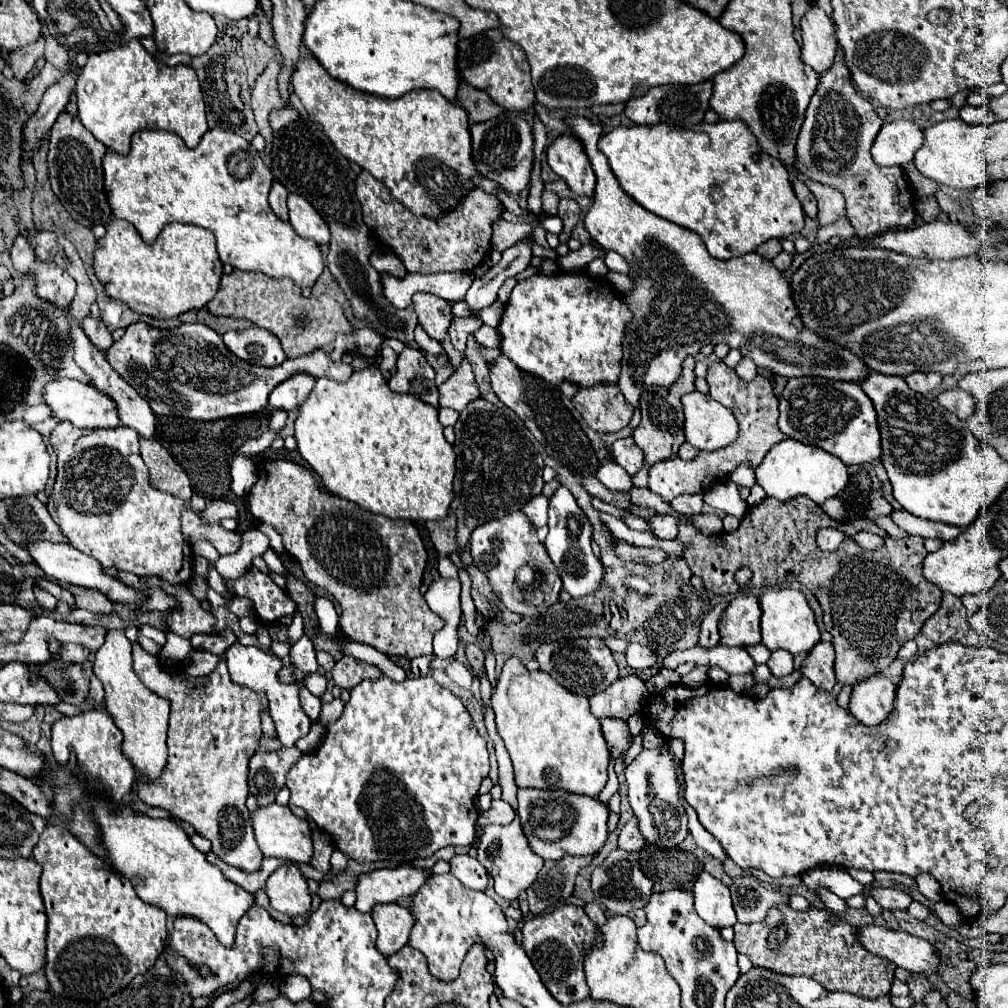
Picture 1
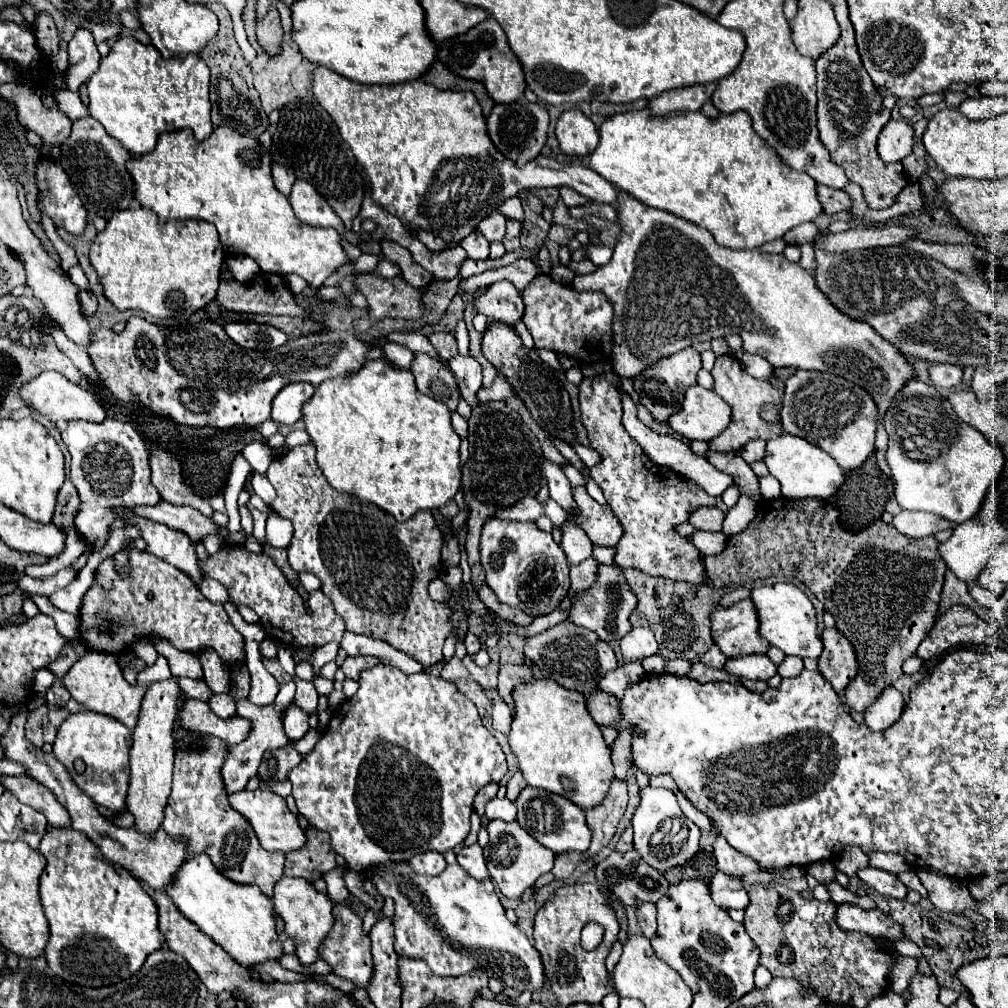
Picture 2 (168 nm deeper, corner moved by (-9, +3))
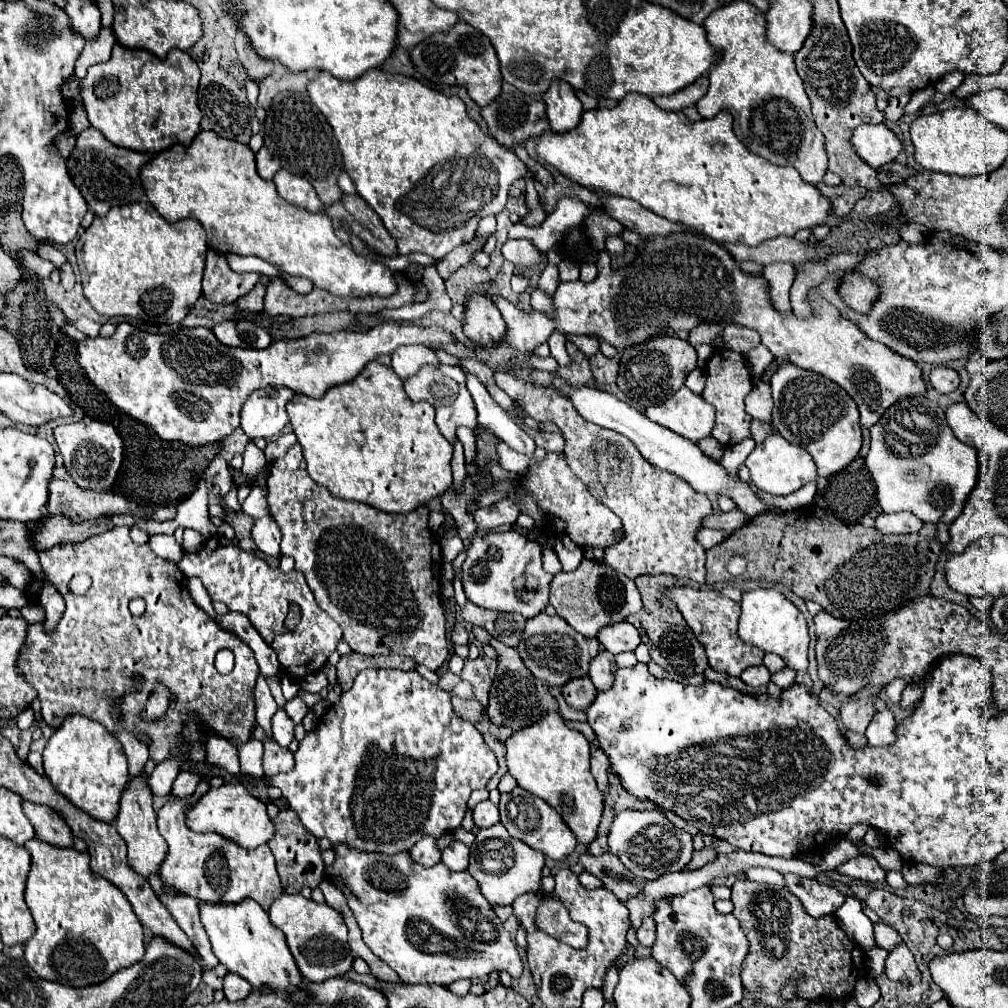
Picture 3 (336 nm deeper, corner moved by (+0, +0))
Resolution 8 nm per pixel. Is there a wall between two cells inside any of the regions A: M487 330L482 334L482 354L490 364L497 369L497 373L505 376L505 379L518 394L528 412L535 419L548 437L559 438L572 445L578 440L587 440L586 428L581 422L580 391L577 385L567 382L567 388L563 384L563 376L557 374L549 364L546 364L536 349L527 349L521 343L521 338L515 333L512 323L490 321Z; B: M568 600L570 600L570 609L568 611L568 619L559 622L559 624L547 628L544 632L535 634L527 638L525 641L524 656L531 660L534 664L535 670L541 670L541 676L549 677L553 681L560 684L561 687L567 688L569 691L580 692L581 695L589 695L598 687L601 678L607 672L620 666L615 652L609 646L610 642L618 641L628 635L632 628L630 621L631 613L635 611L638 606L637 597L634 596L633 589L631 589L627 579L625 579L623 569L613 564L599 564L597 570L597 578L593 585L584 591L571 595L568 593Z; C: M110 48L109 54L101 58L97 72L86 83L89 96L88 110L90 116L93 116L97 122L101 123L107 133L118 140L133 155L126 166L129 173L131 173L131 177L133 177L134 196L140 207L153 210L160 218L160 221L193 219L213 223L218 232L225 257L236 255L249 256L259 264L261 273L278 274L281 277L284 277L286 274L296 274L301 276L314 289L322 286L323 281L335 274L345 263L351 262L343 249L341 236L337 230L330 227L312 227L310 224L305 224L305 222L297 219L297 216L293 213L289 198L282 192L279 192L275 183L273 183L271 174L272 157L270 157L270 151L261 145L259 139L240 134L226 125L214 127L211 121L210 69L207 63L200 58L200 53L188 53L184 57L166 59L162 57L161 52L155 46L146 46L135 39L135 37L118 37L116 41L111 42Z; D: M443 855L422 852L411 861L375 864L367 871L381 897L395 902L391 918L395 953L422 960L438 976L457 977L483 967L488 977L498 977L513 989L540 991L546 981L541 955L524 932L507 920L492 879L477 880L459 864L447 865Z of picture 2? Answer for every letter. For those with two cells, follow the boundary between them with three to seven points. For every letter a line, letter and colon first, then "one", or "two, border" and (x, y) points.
A: one
B: two, border (568, 619), (592, 630), (600, 639), (608, 642)
C: two, border (214, 127), (201, 141), (187, 128), (164, 131), (157, 138), (153, 149), (133, 156)
D: two, border (410, 861), (409, 866), (414, 871), (424, 875), (436, 875), (447, 865)

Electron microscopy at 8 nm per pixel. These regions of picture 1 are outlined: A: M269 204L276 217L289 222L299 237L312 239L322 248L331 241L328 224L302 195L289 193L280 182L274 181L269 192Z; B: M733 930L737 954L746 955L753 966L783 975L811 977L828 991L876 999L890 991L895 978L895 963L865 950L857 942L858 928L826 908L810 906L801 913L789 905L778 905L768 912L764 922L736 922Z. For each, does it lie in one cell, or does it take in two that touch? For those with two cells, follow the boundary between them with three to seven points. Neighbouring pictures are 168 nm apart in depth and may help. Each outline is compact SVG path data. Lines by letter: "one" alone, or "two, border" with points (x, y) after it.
A: two, border (289, 193), (286, 196), (289, 221)
B: one

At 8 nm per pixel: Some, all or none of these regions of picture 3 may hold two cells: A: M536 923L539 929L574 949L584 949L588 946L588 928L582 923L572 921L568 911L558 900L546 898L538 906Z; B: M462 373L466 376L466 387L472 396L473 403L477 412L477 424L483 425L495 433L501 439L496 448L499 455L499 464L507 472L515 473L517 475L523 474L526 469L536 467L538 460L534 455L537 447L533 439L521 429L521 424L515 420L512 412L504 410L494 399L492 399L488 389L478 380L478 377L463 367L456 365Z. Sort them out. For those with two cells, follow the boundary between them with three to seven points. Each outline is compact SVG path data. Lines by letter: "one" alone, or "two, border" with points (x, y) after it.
A: one
B: two, border (501, 440), (528, 457), (528, 468)

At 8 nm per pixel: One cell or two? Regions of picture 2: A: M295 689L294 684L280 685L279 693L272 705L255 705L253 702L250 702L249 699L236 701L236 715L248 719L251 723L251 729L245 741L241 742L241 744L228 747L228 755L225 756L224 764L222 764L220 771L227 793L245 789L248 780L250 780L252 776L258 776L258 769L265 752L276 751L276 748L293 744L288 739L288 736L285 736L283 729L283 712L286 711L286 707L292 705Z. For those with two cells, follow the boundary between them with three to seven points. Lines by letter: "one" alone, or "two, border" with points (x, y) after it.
A: one

